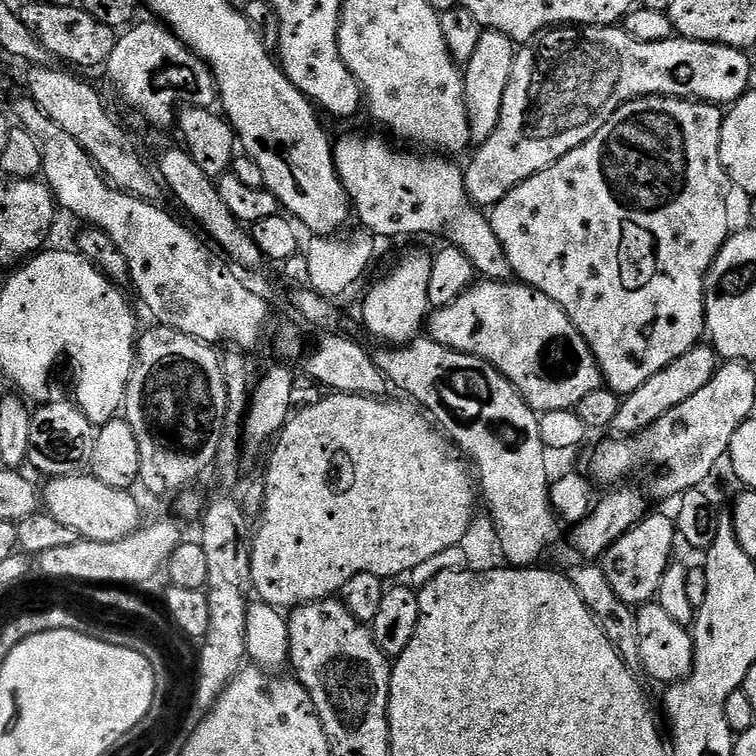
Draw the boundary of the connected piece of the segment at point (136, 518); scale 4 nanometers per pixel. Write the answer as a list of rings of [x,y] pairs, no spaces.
[[[91,474],[53,476],[45,484],[48,485],[43,485],[42,502],[46,511],[58,518],[58,522],[70,526],[81,540],[118,542],[141,527],[140,504],[131,496],[131,491],[106,486],[106,482],[98,482]]]

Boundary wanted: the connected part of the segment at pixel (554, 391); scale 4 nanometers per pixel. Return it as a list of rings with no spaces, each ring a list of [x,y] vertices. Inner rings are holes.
[[[485,279],[474,282],[465,292],[458,294],[450,306],[437,308],[429,315],[426,332],[431,340],[450,350],[477,356],[493,364],[537,414],[575,409],[576,404],[590,394],[590,390],[602,387],[598,362],[582,334],[578,334],[574,322],[570,322],[554,298],[546,298],[546,294],[526,284]]]

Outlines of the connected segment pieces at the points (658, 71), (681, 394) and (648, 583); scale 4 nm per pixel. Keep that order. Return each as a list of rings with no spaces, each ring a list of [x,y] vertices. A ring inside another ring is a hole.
[[[564,26],[559,30],[545,31],[527,46],[521,47],[517,51],[514,70],[510,74],[510,86],[506,86],[504,97],[502,98],[502,114],[498,114],[498,126],[494,126],[490,138],[486,138],[479,145],[480,149],[476,153],[474,153],[475,151],[471,153],[471,156],[473,155],[472,161],[466,164],[464,168],[464,185],[468,191],[469,200],[481,210],[491,209],[499,200],[506,198],[506,194],[510,194],[510,190],[514,190],[519,184],[526,182],[534,174],[546,170],[551,164],[558,162],[566,154],[570,154],[570,150],[585,144],[591,136],[598,134],[598,130],[602,130],[602,126],[606,126],[606,122],[610,118],[610,114],[614,114],[614,110],[618,110],[626,102],[635,100],[638,96],[695,98],[703,103],[715,104],[717,106],[731,106],[735,104],[750,88],[748,79],[752,76],[752,64],[748,61],[748,55],[747,51],[731,48],[725,44],[711,44],[701,40],[685,40],[683,38],[643,44],[634,38],[630,38],[630,34],[626,34],[623,27],[620,26],[588,26],[583,30],[577,30],[572,26]]]
[[[704,342],[697,344],[695,348],[682,354],[682,358],[678,358],[673,364],[666,366],[666,370],[658,370],[658,374],[654,374],[654,378],[650,378],[650,382],[642,382],[642,386],[638,386],[638,390],[623,397],[612,428],[620,431],[617,432],[620,434],[643,432],[654,422],[658,422],[658,418],[662,418],[667,412],[674,410],[674,406],[682,406],[682,402],[686,402],[686,398],[698,394],[698,390],[702,390],[702,386],[706,386],[706,382],[710,382],[710,378],[714,378],[717,367],[716,349]]]
[[[654,512],[645,516],[629,532],[622,534],[602,557],[606,582],[610,582],[611,589],[614,594],[618,594],[620,601],[629,606],[639,606],[657,599],[662,576],[674,560],[672,547],[678,544],[678,535],[673,517]]]

